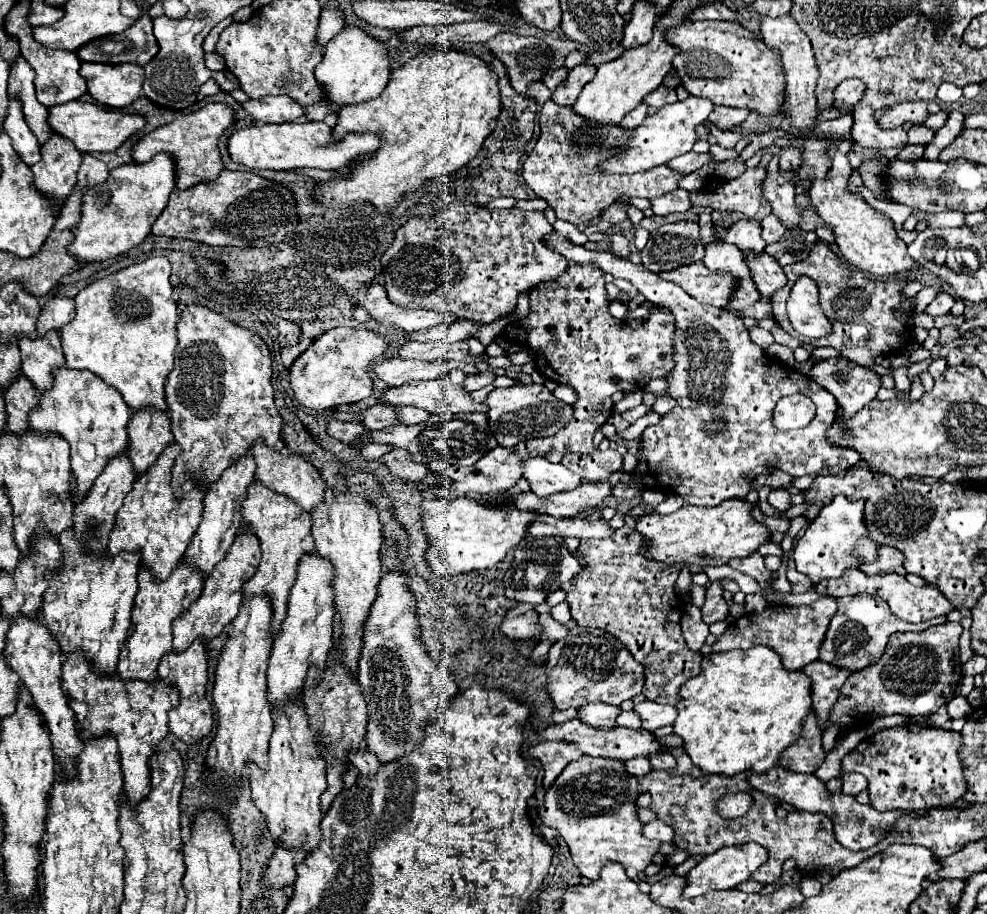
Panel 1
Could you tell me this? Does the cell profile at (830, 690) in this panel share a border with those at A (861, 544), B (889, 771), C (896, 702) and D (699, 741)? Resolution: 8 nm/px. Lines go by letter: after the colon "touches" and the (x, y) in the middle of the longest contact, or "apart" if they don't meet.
A: apart
B: apart
C: touches (838, 697)
D: touches (811, 687)

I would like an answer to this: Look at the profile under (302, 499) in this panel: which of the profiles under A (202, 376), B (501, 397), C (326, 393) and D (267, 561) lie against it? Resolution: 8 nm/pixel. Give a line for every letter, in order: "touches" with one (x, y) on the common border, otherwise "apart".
A: touches (264, 443)
B: apart
C: apart
D: touches (282, 493)

